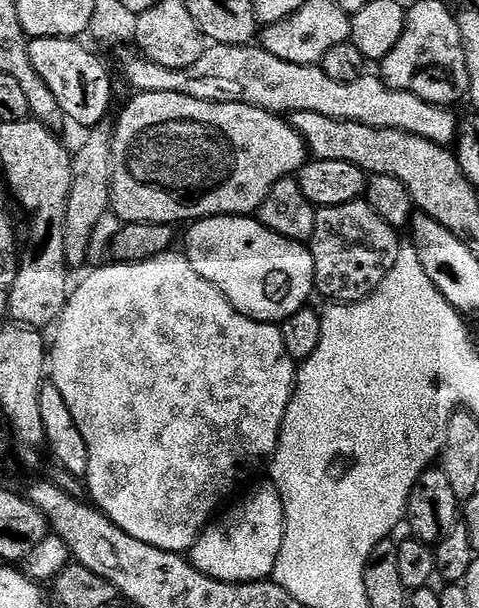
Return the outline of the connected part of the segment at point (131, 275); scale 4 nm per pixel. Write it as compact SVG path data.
M181 252L161 253L158 257L131 265L106 263L90 272L94 273L88 274L79 285L77 282L67 296L64 311L53 326L54 341L52 337L48 349L49 380L58 388L60 395L64 395L64 403L68 403L68 411L72 411L76 427L80 435L84 435L84 443L88 443L88 471L84 484L89 500L106 514L109 521L116 523L116 527L132 535L132 539L140 539L140 543L148 543L164 551L185 554L210 524L215 516L214 508L229 493L237 494L243 488L242 480L252 476L261 465L263 468L264 462L274 456L278 437L282 434L282 420L294 394L296 363L284 347L282 331L277 324L254 321L236 311L225 295L208 283L208 279L200 279L200 275L192 271L192 263L188 263Z

